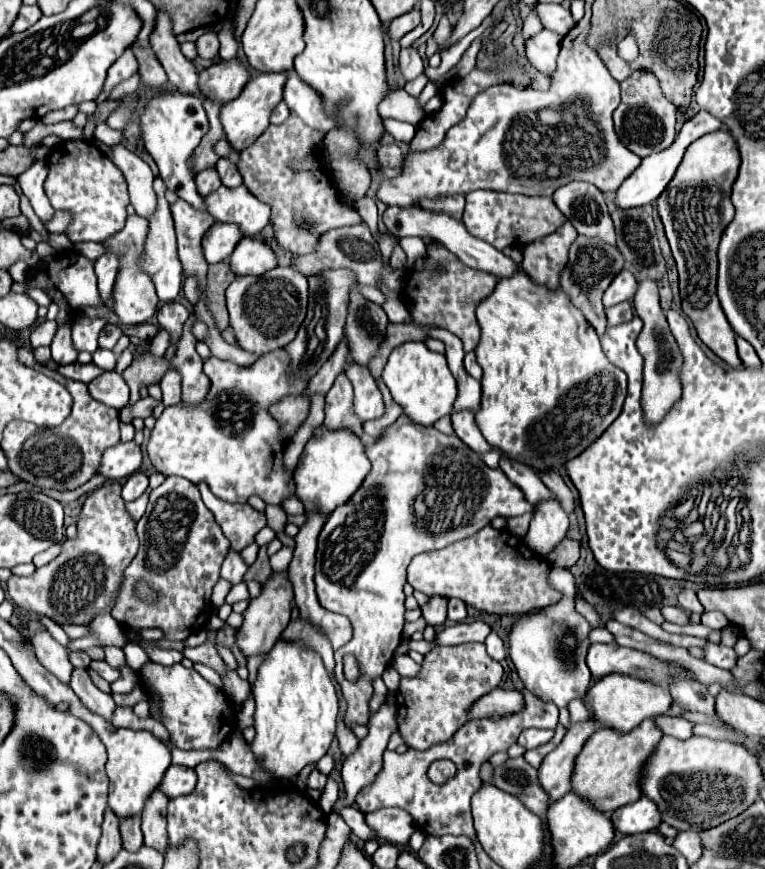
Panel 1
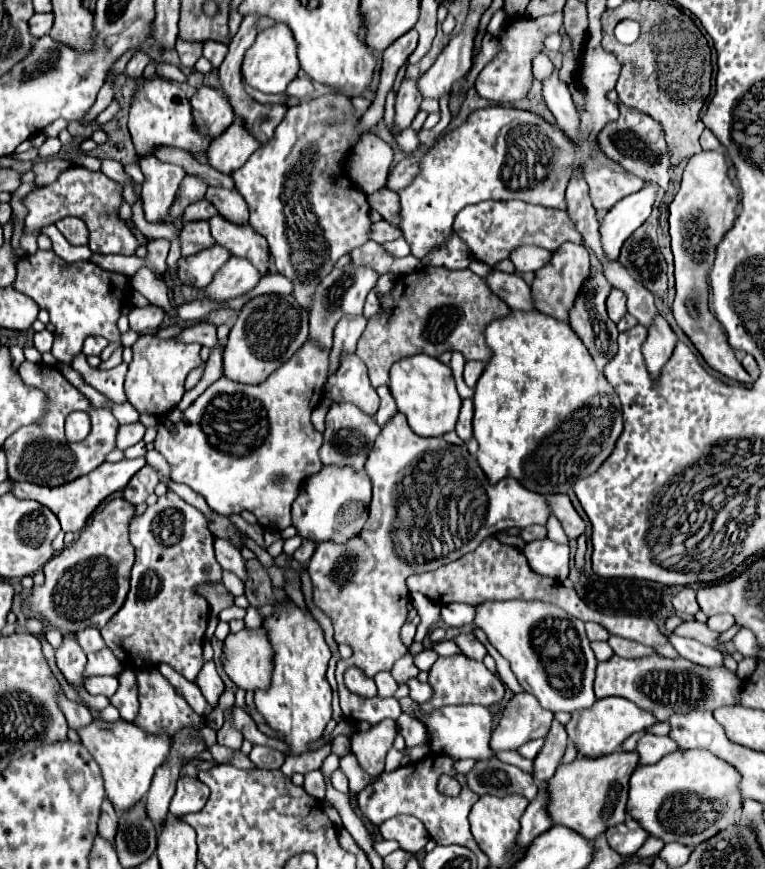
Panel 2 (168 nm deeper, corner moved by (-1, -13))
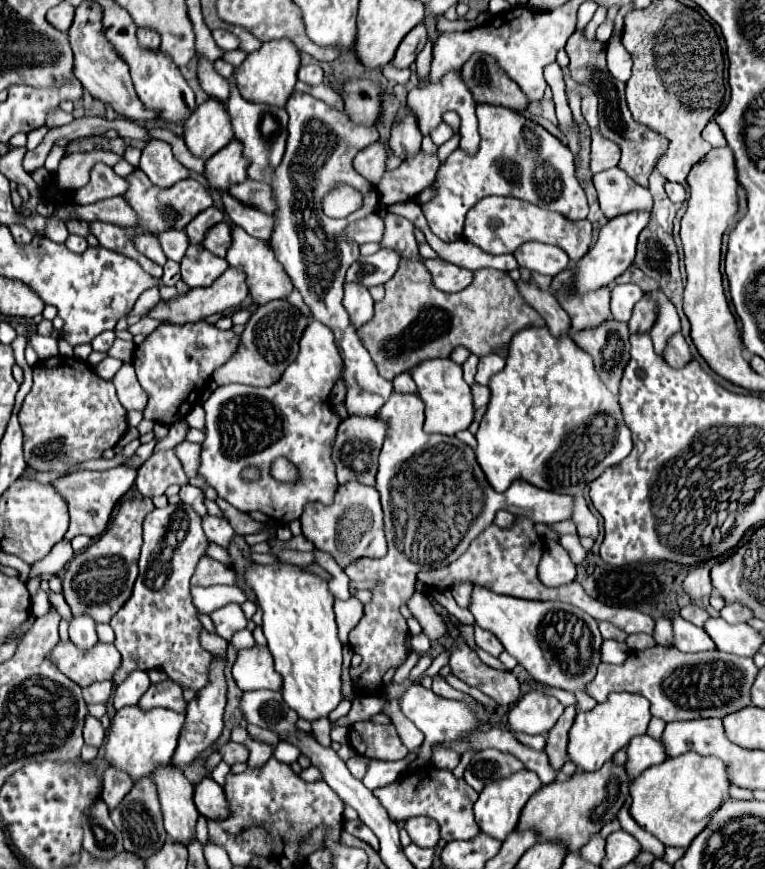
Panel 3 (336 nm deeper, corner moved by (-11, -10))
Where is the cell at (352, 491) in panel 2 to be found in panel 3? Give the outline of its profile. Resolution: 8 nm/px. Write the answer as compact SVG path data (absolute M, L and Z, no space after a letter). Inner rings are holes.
M363 483L339 485L331 505L307 503L301 515L301 527L303 535L313 541L317 549L331 553L341 567L359 557L383 557L387 553L379 493L375 487Z

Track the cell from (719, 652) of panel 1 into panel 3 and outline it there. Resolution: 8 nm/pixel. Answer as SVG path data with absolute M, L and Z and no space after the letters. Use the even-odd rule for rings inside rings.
M669 615L671 623L673 623L673 631L675 631L675 645L679 647L679 651L685 653L699 653L699 651L713 651L715 643L711 641L711 637L703 631L703 627L695 627L689 621L683 621L679 615Z

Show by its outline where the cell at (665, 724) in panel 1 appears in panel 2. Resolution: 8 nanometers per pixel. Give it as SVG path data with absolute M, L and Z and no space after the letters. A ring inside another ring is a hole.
M643 734L637 740L637 748L635 748L635 752L639 756L639 766L653 764L653 762L661 760L665 754L671 754L675 750L677 750L677 746L675 746L675 742L671 742L671 738L655 736L655 734Z

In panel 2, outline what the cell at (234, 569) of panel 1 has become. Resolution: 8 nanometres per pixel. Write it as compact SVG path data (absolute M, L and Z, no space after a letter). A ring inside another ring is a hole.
M215 538L213 546L215 546L215 558L221 564L221 568L225 568L225 570L237 574L241 580L245 580L245 560L239 554L239 548L233 546L225 538Z

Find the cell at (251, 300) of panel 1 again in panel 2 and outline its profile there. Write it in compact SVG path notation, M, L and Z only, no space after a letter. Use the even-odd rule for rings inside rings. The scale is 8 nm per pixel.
M293 294L257 296L249 300L235 326L229 332L229 342L223 350L223 376L239 384L261 384L271 372L287 362L309 336L309 316L297 304Z

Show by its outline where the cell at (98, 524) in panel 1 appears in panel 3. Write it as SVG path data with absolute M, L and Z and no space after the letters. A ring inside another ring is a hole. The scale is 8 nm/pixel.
M149 497L121 499L107 531L69 561L63 575L63 597L75 617L89 615L95 623L109 623L129 599L137 579L137 559L143 543L141 523L149 511L153 511L153 501Z

